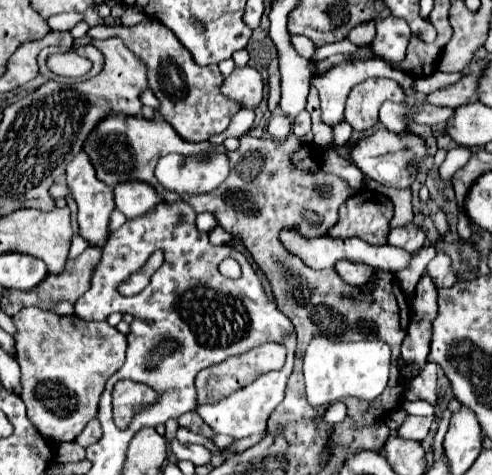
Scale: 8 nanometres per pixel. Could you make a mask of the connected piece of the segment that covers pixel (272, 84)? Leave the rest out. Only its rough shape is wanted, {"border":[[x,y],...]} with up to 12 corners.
{"border":[[278,59],[268,65],[268,107],[274,111],[280,101]]}

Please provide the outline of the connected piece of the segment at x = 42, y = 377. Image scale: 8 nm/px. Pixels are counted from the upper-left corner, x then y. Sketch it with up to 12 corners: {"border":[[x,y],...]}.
{"border":[[38,307],[12,317],[26,415],[48,441],[96,417],[126,337]]}

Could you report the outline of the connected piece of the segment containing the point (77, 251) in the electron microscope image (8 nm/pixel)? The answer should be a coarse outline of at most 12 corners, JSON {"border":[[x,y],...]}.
{"border":[[74,235],[68,258],[75,259],[88,247],[79,235]]}

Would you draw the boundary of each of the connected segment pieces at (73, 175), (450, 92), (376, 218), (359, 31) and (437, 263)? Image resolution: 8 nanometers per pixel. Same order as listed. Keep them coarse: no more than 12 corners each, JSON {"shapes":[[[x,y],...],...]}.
{"shapes":[[[88,155],[66,167],[80,235],[102,247],[114,211],[112,187],[96,179]],[[464,75],[426,97],[436,107],[474,103],[476,77]],[[362,189],[340,205],[334,239],[384,245],[390,199]],[[362,23],[346,35],[354,43],[372,41],[374,23]],[[440,253],[428,263],[436,287],[452,287],[458,273],[450,255]]]}

